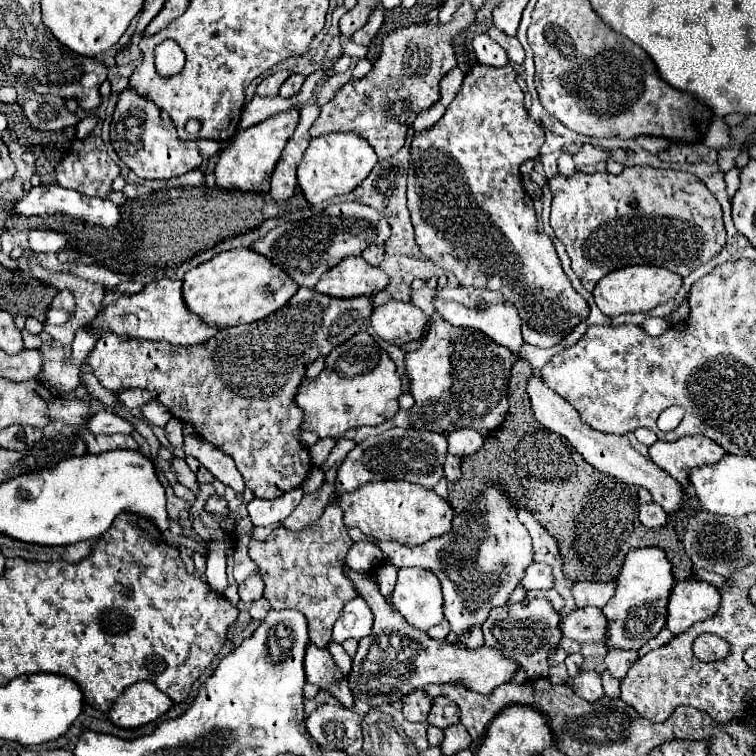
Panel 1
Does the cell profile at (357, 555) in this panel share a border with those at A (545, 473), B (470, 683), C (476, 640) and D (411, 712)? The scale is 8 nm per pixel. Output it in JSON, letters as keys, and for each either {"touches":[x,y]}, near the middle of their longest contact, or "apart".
{"A":"apart","B":{"touches":[356,570]},"C":"apart","D":"apart"}

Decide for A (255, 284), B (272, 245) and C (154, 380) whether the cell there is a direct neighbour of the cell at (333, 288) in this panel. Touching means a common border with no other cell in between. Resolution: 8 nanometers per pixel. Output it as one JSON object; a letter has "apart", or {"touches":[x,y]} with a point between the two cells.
{"A":"apart","B":{"touches":[334,266]},"C":{"touches":[340,298]}}

